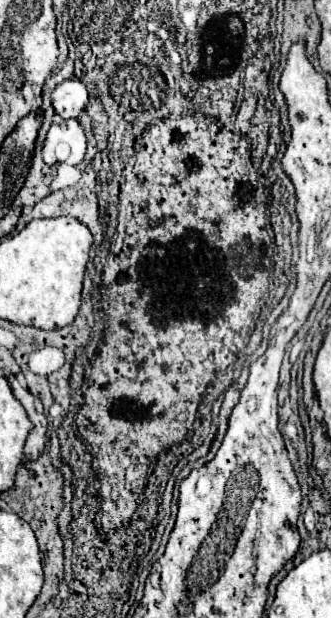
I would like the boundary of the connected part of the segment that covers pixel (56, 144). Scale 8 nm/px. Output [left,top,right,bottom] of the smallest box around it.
[42,119,86,165]

